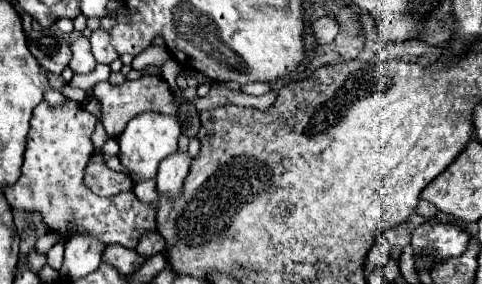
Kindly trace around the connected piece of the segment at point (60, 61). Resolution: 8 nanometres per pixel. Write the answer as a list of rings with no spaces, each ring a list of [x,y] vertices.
[[[45,28],[39,32],[31,32],[27,36],[29,52],[37,58],[37,62],[53,74],[61,74],[61,70],[69,64],[71,60],[71,48],[67,42],[61,38],[59,32],[53,32],[53,28]]]

